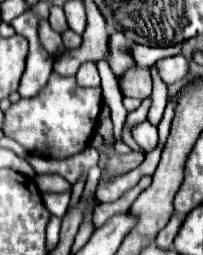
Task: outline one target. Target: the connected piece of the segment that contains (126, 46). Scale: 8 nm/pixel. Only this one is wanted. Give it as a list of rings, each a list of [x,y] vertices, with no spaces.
[[[120,32],[110,36],[110,44],[108,44],[110,56],[106,62],[110,64],[110,68],[116,76],[122,76],[128,68],[132,68],[132,64],[136,64],[132,58],[132,46],[134,44],[130,40],[126,40],[126,36],[122,36]]]

